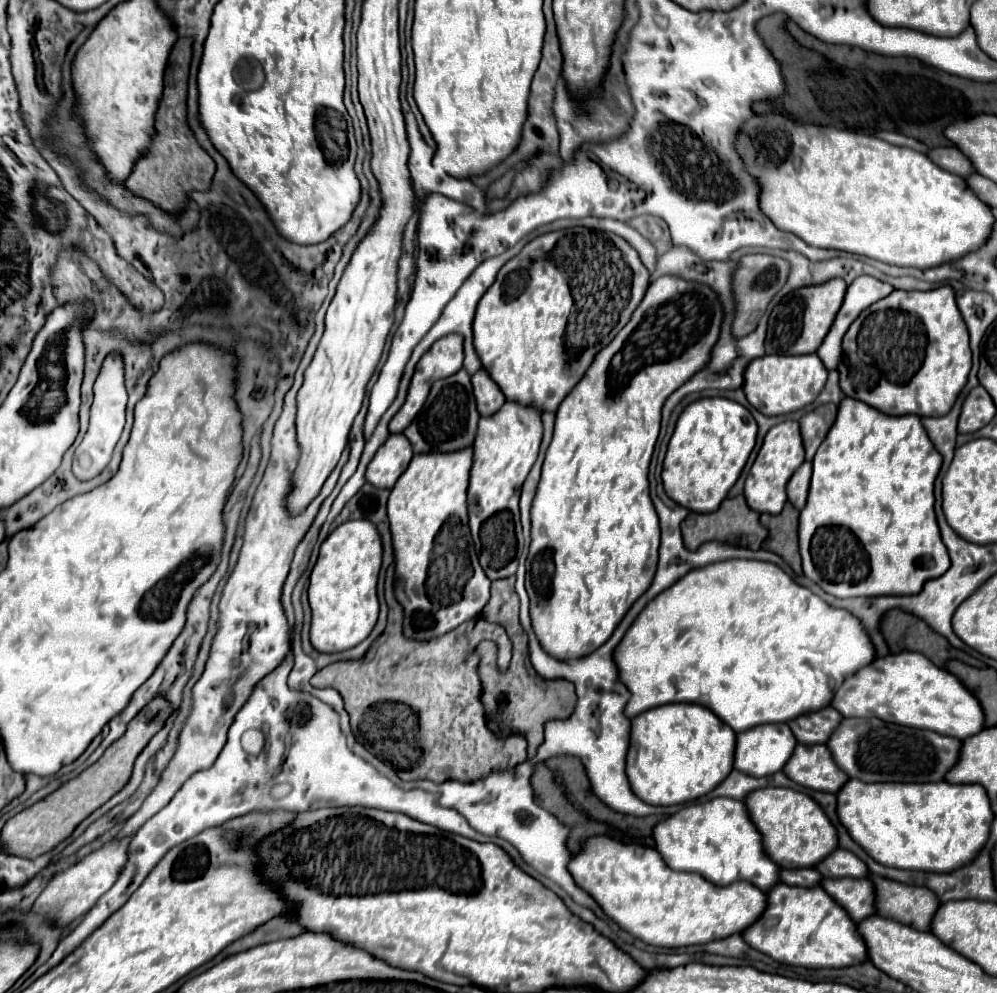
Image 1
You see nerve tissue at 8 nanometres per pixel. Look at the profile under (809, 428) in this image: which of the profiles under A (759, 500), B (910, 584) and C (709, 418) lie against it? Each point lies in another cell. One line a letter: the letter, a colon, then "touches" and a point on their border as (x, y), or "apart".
A: touches (802, 441)
B: touches (828, 431)
C: apart

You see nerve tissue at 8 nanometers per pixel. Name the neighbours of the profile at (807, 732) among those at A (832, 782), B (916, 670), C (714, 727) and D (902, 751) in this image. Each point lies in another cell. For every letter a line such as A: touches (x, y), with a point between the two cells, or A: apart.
A: touches (811, 744)
B: touches (837, 710)
C: apart
D: touches (834, 731)

